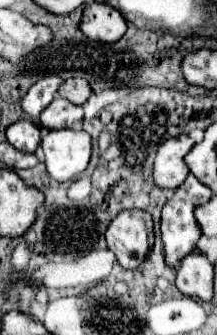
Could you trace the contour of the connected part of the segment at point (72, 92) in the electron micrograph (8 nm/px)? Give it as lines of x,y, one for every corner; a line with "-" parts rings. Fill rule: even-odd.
73,77
73,79
65,79
65,81
61,83
59,95
65,97
65,99
69,99
69,101
75,103
75,105
83,105
83,103
89,99
89,95
91,95
91,87
89,87
87,79
77,79
77,77

